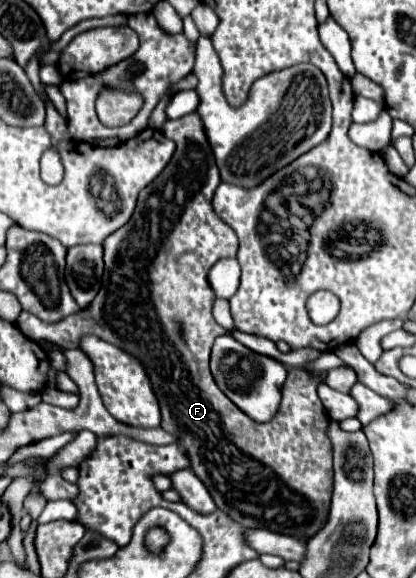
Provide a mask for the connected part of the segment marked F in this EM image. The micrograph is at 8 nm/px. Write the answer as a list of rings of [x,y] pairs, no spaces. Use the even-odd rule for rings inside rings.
[[[191,113],[177,121],[165,121],[161,133],[175,141],[177,149],[163,173],[159,173],[151,185],[141,189],[131,221],[105,239],[105,273],[97,297],[79,313],[56,323],[46,323],[23,311],[17,325],[25,337],[33,341],[44,339],[61,349],[79,347],[79,337],[91,333],[139,357],[151,375],[153,391],[161,405],[161,427],[177,435],[181,447],[191,455],[191,469],[205,483],[215,505],[247,529],[271,529],[281,535],[311,537],[327,521],[333,487],[331,441],[327,437],[329,415],[317,397],[317,385],[321,381],[319,377],[311,377],[305,369],[291,369],[281,391],[281,405],[267,423],[257,423],[247,417],[217,387],[209,371],[209,355],[215,337],[225,331],[211,315],[215,293],[207,275],[219,259],[235,257],[237,235],[217,217],[211,205],[221,177],[199,115]]]

